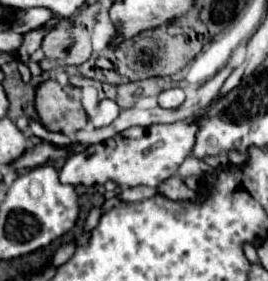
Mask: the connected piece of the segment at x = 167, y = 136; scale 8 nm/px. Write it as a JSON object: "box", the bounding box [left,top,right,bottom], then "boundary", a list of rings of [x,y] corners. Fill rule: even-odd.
{"box":[60,118,202,186],"boundary":[[[202,118],[186,120],[186,122],[174,122],[174,124],[154,124],[154,126],[132,126],[120,134],[116,134],[110,140],[104,140],[100,144],[88,146],[84,152],[74,154],[66,160],[66,164],[60,168],[60,182],[72,184],[72,186],[94,186],[104,184],[108,180],[116,182],[118,186],[158,186],[166,178],[174,176],[178,166],[184,162],[186,156],[190,156],[194,144],[196,144],[196,132],[200,130]],[[162,144],[160,148],[152,150],[150,154],[142,154],[144,148]]]}

